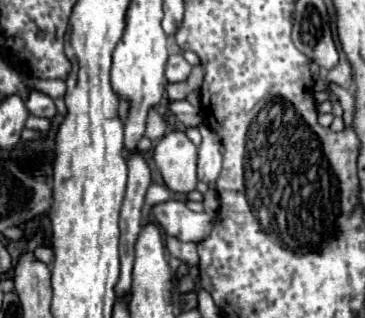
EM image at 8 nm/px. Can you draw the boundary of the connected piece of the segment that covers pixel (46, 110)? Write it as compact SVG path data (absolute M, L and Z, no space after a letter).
M28 89L26 107L28 107L28 111L30 111L32 115L36 115L36 117L46 117L46 119L50 119L50 117L56 115L54 101L52 101L48 95L44 95L42 91L38 91L38 89Z

